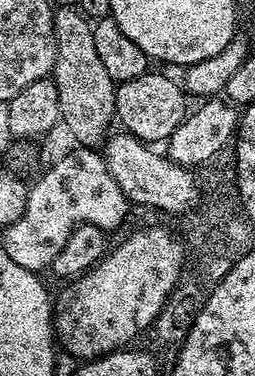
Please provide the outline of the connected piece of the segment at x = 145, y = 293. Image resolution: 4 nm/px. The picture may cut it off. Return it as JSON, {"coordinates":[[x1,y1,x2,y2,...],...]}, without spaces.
{"coordinates":[[146,226,143,228,143,230,138,230,135,232,135,234,128,235,127,238,115,248,115,250,113,247,113,249,105,254,103,258,101,258,101,260,99,260,99,262,97,262,96,265,91,268,91,270,85,270,85,272,78,278,67,281,65,285,63,285,66,287,57,291,56,295,61,299,61,302,58,305,58,329,56,329,54,332,57,345,61,347,61,349,63,346,63,348,69,353,69,357,74,360,77,359,79,354,94,354,97,358,103,358,105,354,111,354,117,350,129,347,131,343,133,343,130,341,132,341,137,334,138,337,145,335,146,330,156,320,156,316,164,308,164,304,168,300,168,296,180,284,180,279,182,278,180,277,182,274,182,265,185,263,187,264,187,262,188,255,185,245,179,235,175,233,173,229,170,231,165,230,165,228,162,226]]}

